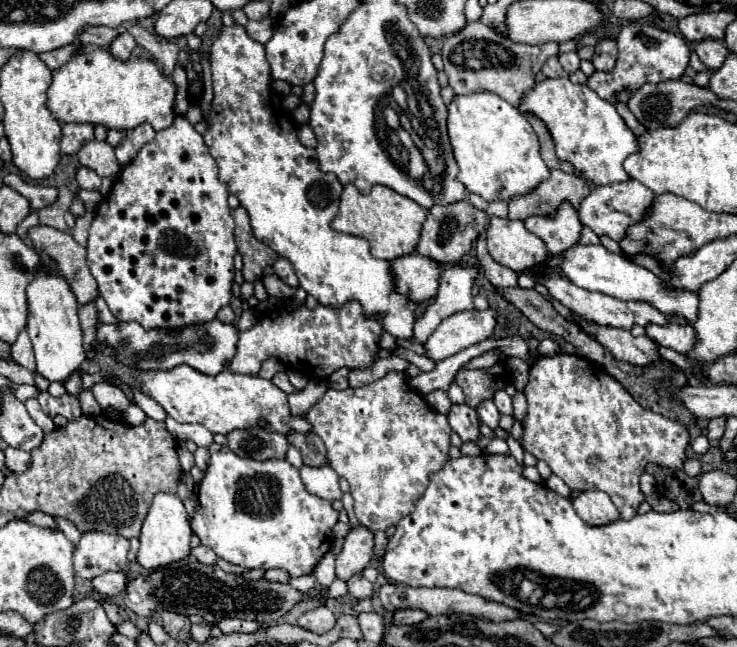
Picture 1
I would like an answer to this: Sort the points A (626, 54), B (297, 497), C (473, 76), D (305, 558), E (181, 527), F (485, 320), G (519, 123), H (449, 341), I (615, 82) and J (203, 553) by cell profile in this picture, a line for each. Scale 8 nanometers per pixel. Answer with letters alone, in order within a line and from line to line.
A I
B D
C
E
F H
G
J

